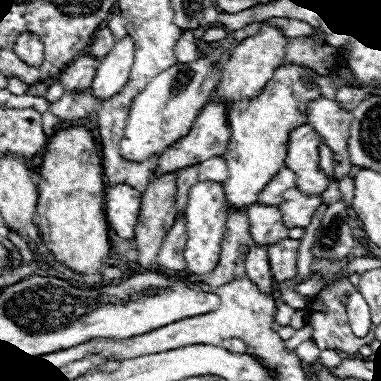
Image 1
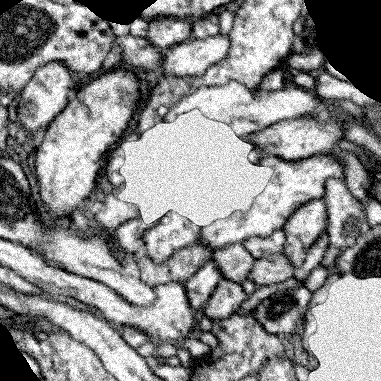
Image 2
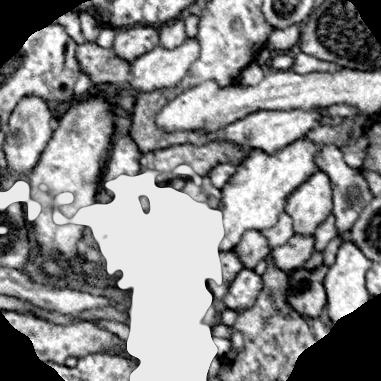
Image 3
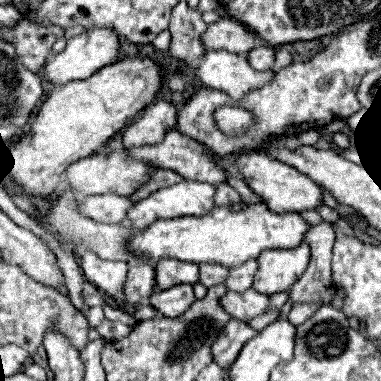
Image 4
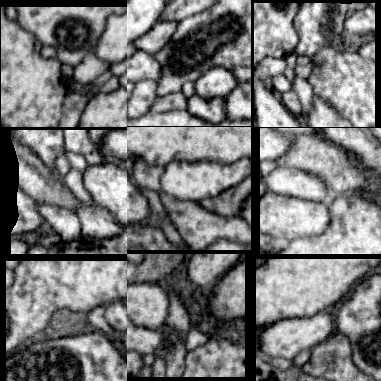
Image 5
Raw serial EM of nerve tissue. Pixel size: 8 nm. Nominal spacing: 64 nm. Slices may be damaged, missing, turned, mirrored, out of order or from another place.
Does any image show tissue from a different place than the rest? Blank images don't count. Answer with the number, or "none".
none

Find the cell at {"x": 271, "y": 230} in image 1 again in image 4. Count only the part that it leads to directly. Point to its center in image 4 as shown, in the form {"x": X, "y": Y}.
{"x": 211, "y": 273}

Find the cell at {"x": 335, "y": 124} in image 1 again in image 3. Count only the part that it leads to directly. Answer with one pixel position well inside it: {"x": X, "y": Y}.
{"x": 351, "y": 195}

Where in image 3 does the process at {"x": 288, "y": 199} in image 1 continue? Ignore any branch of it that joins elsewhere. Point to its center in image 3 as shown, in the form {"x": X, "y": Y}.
{"x": 298, "y": 249}

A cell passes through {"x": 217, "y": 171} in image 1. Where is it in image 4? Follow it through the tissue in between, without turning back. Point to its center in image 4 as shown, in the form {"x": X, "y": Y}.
{"x": 225, "y": 194}

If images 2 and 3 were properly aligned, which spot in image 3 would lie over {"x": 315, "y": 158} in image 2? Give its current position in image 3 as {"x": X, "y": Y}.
{"x": 307, "y": 137}

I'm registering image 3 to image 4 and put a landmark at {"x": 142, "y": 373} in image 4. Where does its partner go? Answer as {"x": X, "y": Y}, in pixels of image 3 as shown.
{"x": 261, "y": 365}

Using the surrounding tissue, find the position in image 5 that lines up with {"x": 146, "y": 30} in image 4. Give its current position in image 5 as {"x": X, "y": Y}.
{"x": 207, "y": 350}

